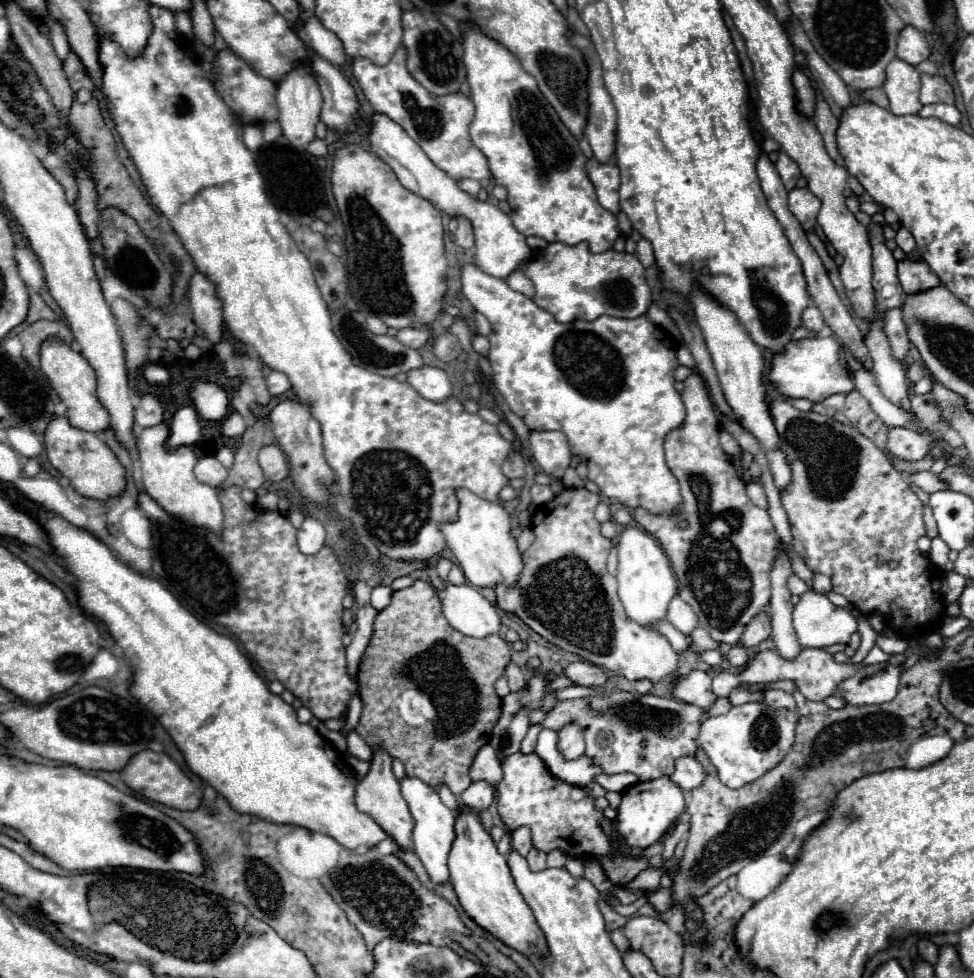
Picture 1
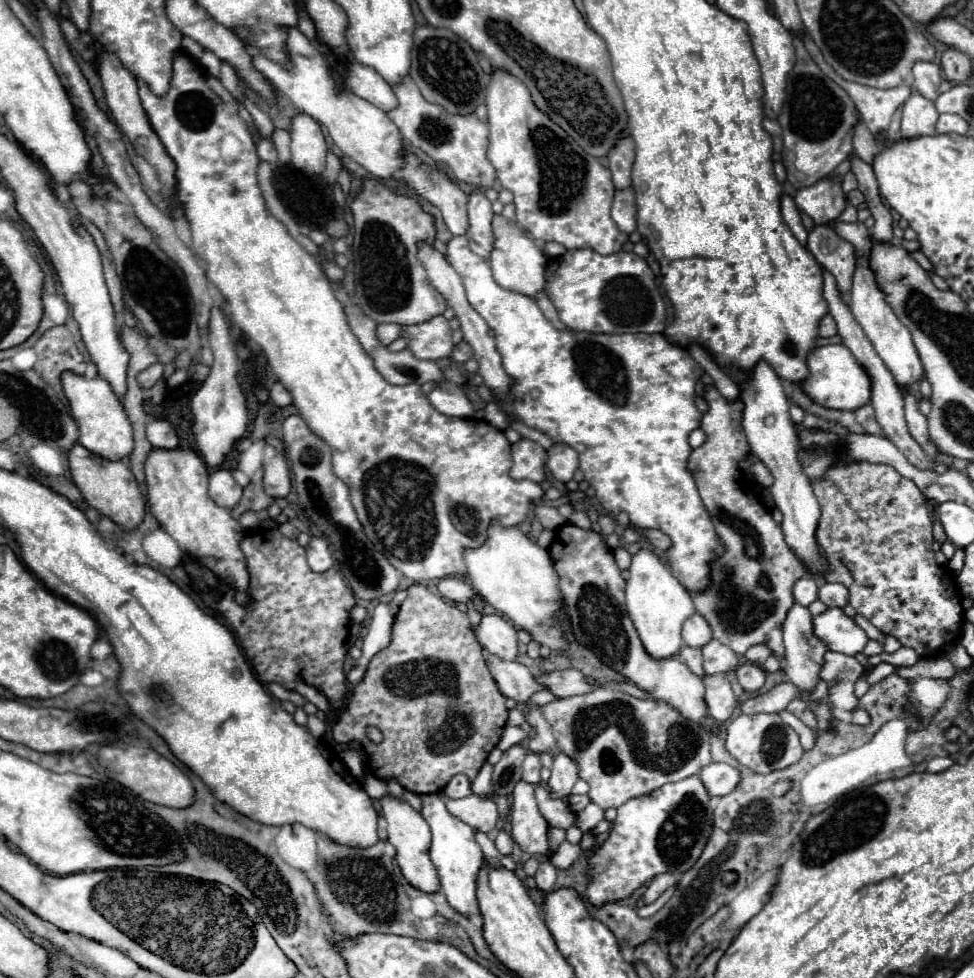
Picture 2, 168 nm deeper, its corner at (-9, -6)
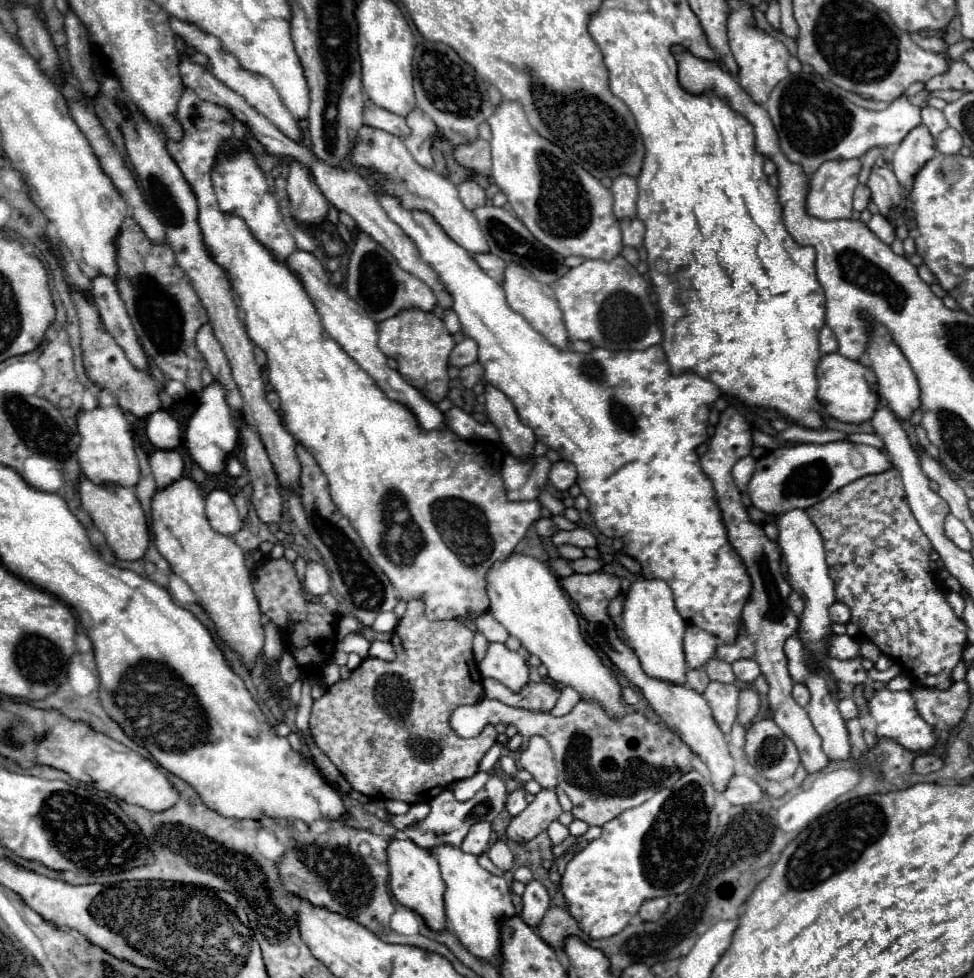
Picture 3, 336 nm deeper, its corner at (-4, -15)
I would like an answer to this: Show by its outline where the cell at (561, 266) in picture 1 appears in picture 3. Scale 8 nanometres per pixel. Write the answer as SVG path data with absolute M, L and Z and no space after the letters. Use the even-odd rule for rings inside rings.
M618 255L612 261L596 261L586 259L582 265L572 267L564 279L558 279L556 283L550 283L560 311L562 321L566 325L570 339L588 341L594 347L606 347L606 349L648 349L652 345L658 345L662 341L662 331L658 327L658 311L648 299L648 283L646 279L632 267L622 255Z

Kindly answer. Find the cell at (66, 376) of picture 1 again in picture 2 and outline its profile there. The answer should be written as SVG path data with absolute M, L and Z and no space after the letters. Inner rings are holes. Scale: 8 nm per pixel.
M73 372L63 374L63 392L69 398L71 414L79 426L79 444L105 460L127 460L135 448L133 428L121 400L115 396L111 384L101 376L87 380Z

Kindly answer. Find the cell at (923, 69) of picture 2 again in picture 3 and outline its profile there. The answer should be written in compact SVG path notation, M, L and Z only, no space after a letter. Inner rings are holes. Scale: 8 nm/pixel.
M930 105L922 107L922 123L930 129L930 133L932 133L934 137L936 137L942 129L946 129L946 127L948 127L948 123L946 123L946 119L944 119L942 111L938 111L938 109L930 107Z

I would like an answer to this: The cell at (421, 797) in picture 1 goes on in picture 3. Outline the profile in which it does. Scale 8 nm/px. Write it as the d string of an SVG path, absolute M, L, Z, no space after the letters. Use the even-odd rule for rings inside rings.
M450 843L434 847L432 853L440 863L440 873L446 883L444 907L446 907L446 925L460 939L460 943L476 957L492 961L500 949L498 919L502 915L514 915L514 905L510 899L510 885L504 877L496 877L482 869L476 861L476 855L468 855Z

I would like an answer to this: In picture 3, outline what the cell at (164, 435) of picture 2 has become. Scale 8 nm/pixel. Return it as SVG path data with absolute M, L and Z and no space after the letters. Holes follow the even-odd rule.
M156 449L154 453L150 453L150 469L154 473L156 485L162 489L182 477L184 461L172 449Z

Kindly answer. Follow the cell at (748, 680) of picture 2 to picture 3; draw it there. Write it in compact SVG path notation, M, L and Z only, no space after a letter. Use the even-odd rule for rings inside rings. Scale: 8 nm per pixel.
M742 689L740 699L738 699L738 721L744 727L748 727L752 723L752 719L756 717L758 707L760 707L758 693L754 689Z

